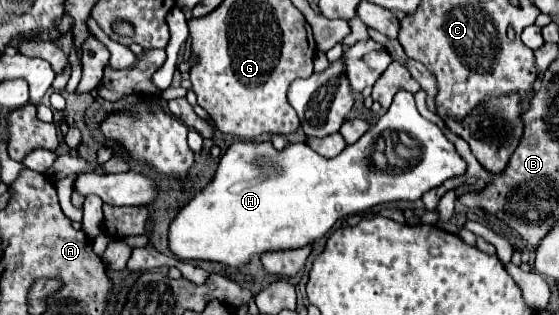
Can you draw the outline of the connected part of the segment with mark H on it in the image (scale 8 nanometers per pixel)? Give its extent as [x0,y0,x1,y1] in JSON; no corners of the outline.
[169,91,467,267]

